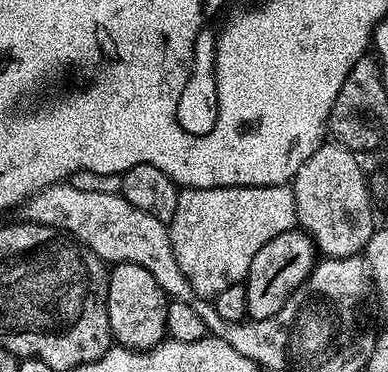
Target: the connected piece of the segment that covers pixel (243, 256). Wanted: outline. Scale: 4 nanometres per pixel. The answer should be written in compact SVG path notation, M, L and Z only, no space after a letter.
M289 184L280 185L223 185L220 189L186 189L184 193L184 213L186 209L186 233L171 232L170 242L174 248L176 259L180 263L180 271L184 271L184 275L188 279L188 283L192 285L195 291L201 297L207 299L217 298L230 285L237 285L250 272L250 264L252 259L256 259L256 251L260 251L260 247L264 247L264 243L268 243L272 239L276 239L276 235L281 233L289 233L295 228L297 222L296 199L294 198L293 188Z

